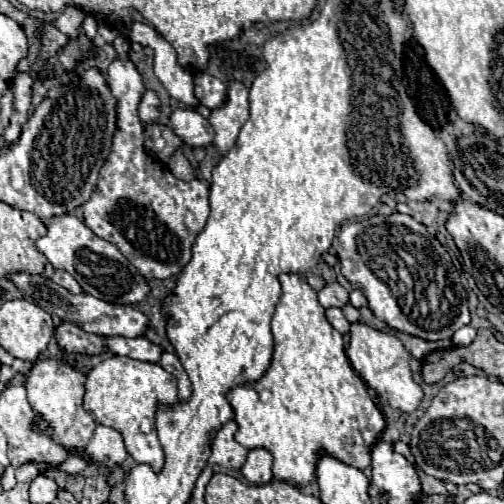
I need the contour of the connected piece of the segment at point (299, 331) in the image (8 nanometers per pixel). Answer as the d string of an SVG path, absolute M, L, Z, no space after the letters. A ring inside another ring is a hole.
M294 272L280 274L278 280L282 284L282 298L272 318L274 354L270 366L258 382L234 386L226 394L230 406L234 408L234 420L238 422L236 440L248 450L266 448L272 452L274 476L300 486L306 486L310 480L314 480L318 452L328 452L334 458L364 470L372 464L370 448L384 428L384 418L368 396L364 380L350 366L344 352L344 338L338 334L338 330L334 330L334 326L330 326L326 310L318 302L318 292L300 274Z

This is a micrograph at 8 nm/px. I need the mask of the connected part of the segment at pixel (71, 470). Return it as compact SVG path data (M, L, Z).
M72 456L72 458L68 458L62 466L60 466L60 470L62 472L66 472L68 476L78 476L78 474L82 474L82 470L86 468L86 462L82 460L82 458L78 458L78 456Z

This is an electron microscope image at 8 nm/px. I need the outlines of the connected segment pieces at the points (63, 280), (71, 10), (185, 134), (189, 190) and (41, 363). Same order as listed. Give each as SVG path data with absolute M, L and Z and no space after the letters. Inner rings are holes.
M56 270L54 276L52 276L52 280L54 280L58 286L62 286L62 288L74 292L74 294L80 294L80 292L82 292L82 288L78 286L78 282L76 282L68 272L64 272L64 270Z
M68 6L62 14L60 14L60 18L54 22L54 26L62 32L62 34L66 34L68 38L78 38L78 30L80 30L80 24L82 24L82 20L84 20L84 12L80 10L80 8L74 8L74 6Z
M192 108L174 110L168 120L168 126L190 148L208 148L214 142L214 130L210 122Z
M114 60L106 82L116 98L116 132L94 194L82 206L84 222L94 234L116 244L142 276L164 280L178 274L192 258L192 246L210 214L208 188L200 180L178 180L164 162L146 154L144 124L138 118L138 102L146 88L134 64Z
M44 358L38 360L28 378L26 378L26 390L28 390L28 400L34 408L34 412L48 422L48 430L42 430L48 434L52 440L60 442L62 446L84 450L88 440L94 434L96 422L94 418L82 408L82 398L84 398L84 380L86 376L76 370L68 360L62 358Z

